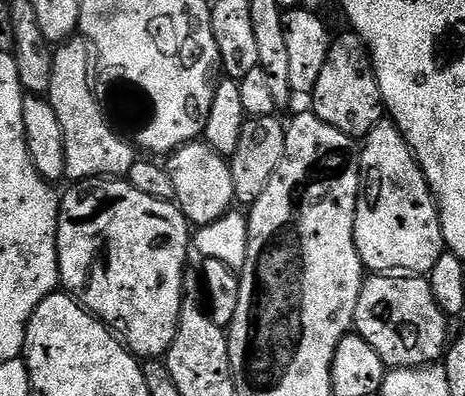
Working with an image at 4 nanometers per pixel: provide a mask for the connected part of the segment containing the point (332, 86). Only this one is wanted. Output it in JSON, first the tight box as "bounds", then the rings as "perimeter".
{"bounds":[311,32,383,140],"perimeter":[[[346,32],[342,38],[334,37],[311,95],[311,113],[354,140],[364,139],[383,118],[383,99],[377,87],[377,76],[363,61],[362,50],[360,37],[352,32]]]}

